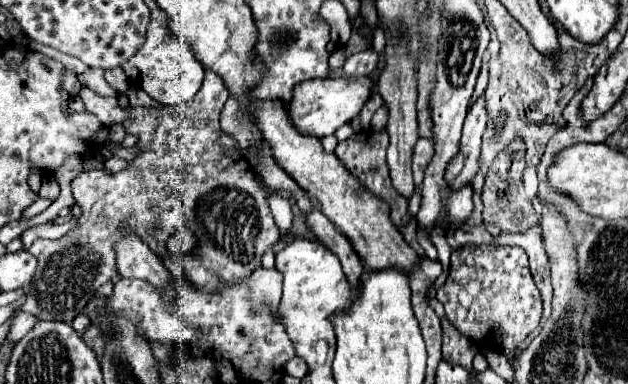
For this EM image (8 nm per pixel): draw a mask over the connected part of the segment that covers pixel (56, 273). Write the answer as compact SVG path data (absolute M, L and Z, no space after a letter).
M207 72L199 94L187 104L163 106L159 110L133 106L129 110L123 110L117 104L117 98L101 96L91 88L81 88L79 96L85 104L85 110L95 114L103 124L123 124L129 134L135 134L139 138L137 146L141 146L143 152L129 162L127 170L121 170L117 174L111 174L107 170L87 170L71 180L73 198L81 202L83 216L77 220L75 228L69 230L63 238L35 240L31 244L29 252L37 256L39 268L31 280L27 302L21 310L35 314L39 320L71 322L77 314L83 312L85 304L101 284L115 282L119 278L115 244L123 236L137 234L151 252L161 256L161 242L165 242L175 232L175 224L191 224L199 240L203 240L203 248L199 248L201 256L183 262L185 274L191 276L197 288L217 290L219 280L239 280L251 274L257 266L261 266L263 250L279 240L279 232L275 228L271 210L267 208L265 190L255 180L249 164L235 152L235 142L231 140L231 136L227 136L219 128L219 112L229 96L223 84L219 84L217 76L211 76L211 72Z

